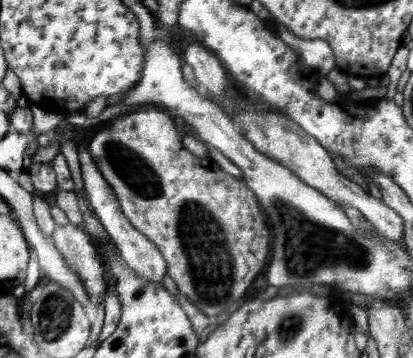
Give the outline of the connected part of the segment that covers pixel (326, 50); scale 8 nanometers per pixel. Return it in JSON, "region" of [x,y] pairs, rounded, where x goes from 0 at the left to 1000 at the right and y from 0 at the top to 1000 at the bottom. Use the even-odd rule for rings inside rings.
{"region":[[[659,64],[671,98],[700,128],[707,131],[731,168],[772,204],[772,212],[789,212],[814,187],[809,142],[801,128],[780,109],[729,109],[714,103],[688,70]]]}

